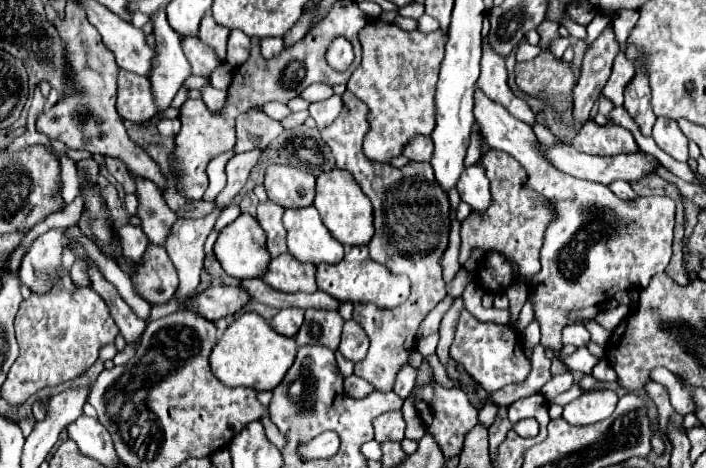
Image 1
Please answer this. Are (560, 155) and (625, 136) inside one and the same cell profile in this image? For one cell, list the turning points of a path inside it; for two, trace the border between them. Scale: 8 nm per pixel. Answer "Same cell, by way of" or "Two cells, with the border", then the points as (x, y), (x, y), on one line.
Two cells, with the border (572, 145), (579, 152), (602, 157), (632, 154), (640, 151)

